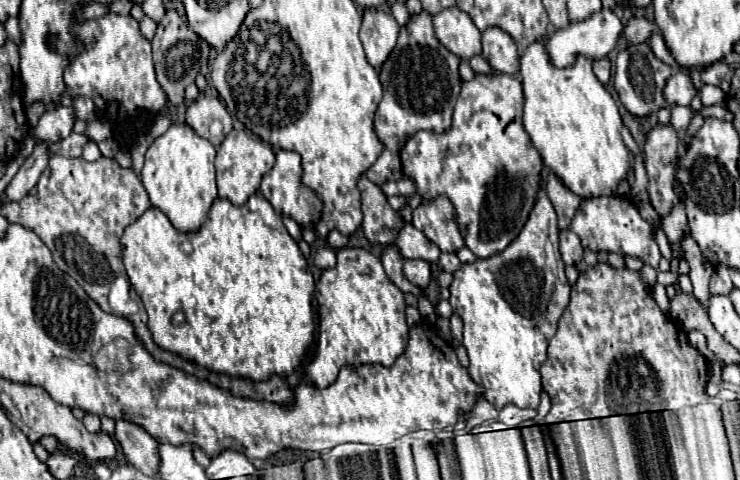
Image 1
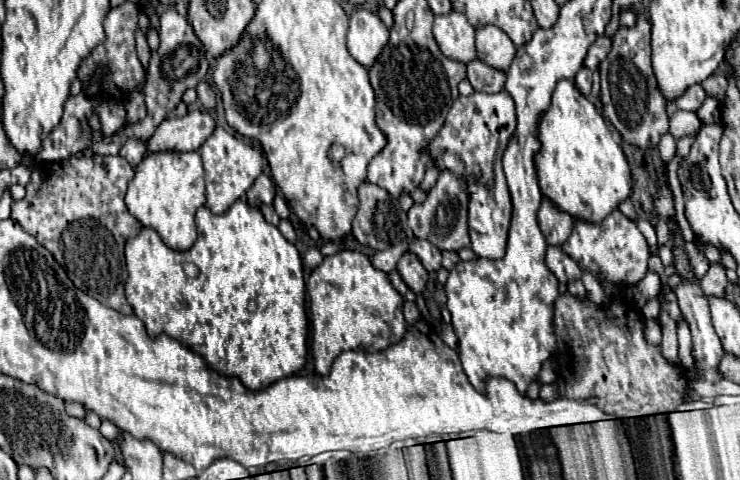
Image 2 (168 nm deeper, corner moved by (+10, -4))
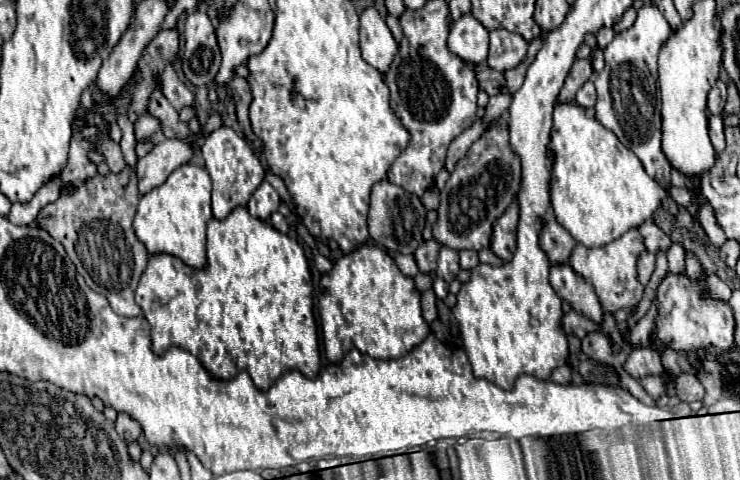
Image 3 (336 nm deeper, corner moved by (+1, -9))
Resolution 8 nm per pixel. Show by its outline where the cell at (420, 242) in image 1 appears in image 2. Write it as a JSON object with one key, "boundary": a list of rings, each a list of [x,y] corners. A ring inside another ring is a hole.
{"boundary":[[[418,238],[412,240],[410,252],[418,254],[418,258],[422,258],[422,264],[428,272],[438,272],[442,268],[442,252],[428,240],[418,240]]]}

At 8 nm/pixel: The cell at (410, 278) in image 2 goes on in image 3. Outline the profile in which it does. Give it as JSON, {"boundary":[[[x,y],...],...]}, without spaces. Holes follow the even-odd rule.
{"boundary":[[[433,239],[417,247],[417,251],[413,253],[413,257],[415,257],[415,263],[417,263],[417,267],[419,267],[421,273],[435,273],[439,249],[441,249],[441,245],[437,241],[433,241]]]}

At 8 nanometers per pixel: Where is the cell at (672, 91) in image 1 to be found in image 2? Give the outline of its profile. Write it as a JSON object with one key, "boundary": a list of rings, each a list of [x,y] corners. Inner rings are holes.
{"boundary":[[[694,84],[694,86],[690,86],[690,88],[686,90],[686,94],[682,94],[682,98],[678,98],[678,102],[674,102],[674,104],[676,104],[678,110],[692,110],[692,112],[696,112],[696,110],[704,104],[706,96],[708,96],[706,90],[704,90],[700,84]]]}

